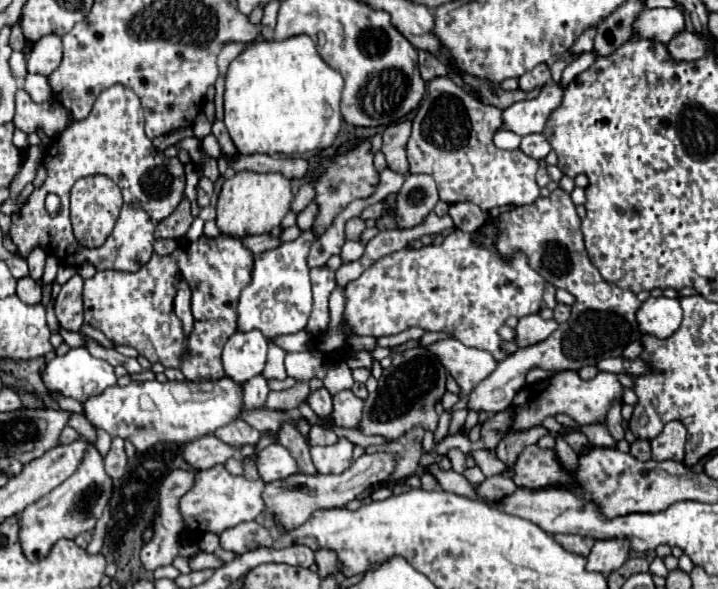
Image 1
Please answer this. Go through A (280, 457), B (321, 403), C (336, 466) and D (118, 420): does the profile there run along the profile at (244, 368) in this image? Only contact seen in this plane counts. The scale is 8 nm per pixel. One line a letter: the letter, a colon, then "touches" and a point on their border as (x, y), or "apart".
A: apart
B: apart
C: apart
D: touches (234, 379)

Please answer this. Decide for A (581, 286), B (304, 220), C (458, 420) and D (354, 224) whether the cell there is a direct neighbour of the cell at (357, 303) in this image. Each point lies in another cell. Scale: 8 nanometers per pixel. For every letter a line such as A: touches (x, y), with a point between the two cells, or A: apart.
A: touches (511, 257)
B: apart
C: apart
D: apart

